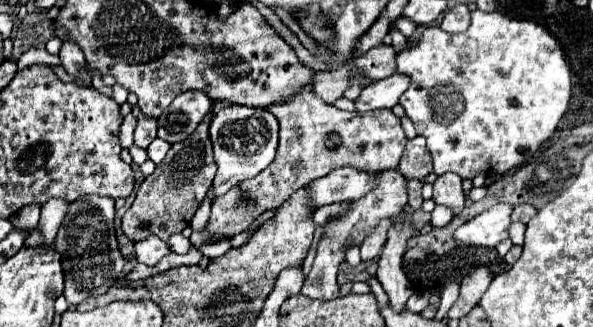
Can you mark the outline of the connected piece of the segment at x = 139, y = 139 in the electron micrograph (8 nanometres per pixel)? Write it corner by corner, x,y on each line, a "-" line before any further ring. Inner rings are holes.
138,115
138,127
134,131
134,143
142,149
146,149
152,139
156,139
156,129
158,129
158,123
154,117
148,117
148,115

